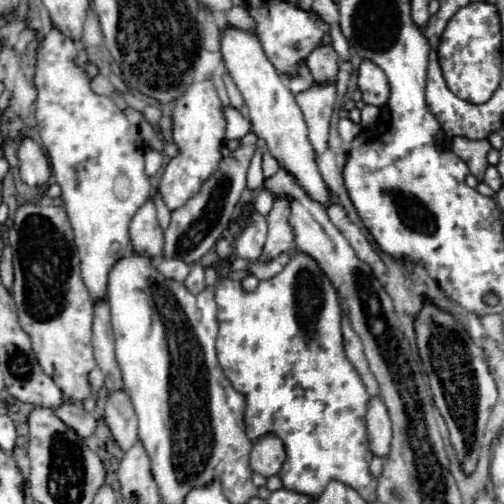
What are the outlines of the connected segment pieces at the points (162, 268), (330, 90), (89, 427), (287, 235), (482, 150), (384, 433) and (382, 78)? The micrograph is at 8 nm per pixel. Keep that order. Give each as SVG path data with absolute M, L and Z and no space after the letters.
M162 259L156 269L168 277L168 279L174 279L174 281L184 281L188 277L188 271L190 271L190 265L186 265L184 261L180 259Z
M312 83L310 89L296 95L296 103L304 113L308 137L320 157L328 149L328 125L336 101L336 83Z
M64 401L54 409L54 413L70 427L74 429L80 437L88 437L96 429L96 419L80 405L74 401Z
M276 199L266 219L268 219L268 237L266 237L262 255L258 259L260 263L266 263L284 251L290 251L290 253L294 251L292 227L288 227L288 201Z
M454 137L454 139L450 141L450 149L468 165L470 173L472 173L478 181L482 181L484 171L486 171L486 167L488 167L486 155L488 155L488 151L492 149L490 143L488 143L486 139L482 139L482 141L470 141L470 139L466 139L466 137Z
M380 397L370 399L366 427L368 427L368 441L372 453L376 457L388 457L390 441L392 441L392 423L388 419L388 411Z
M362 61L358 67L358 87L362 91L362 101L382 107L388 101L390 87L384 71L372 61Z

